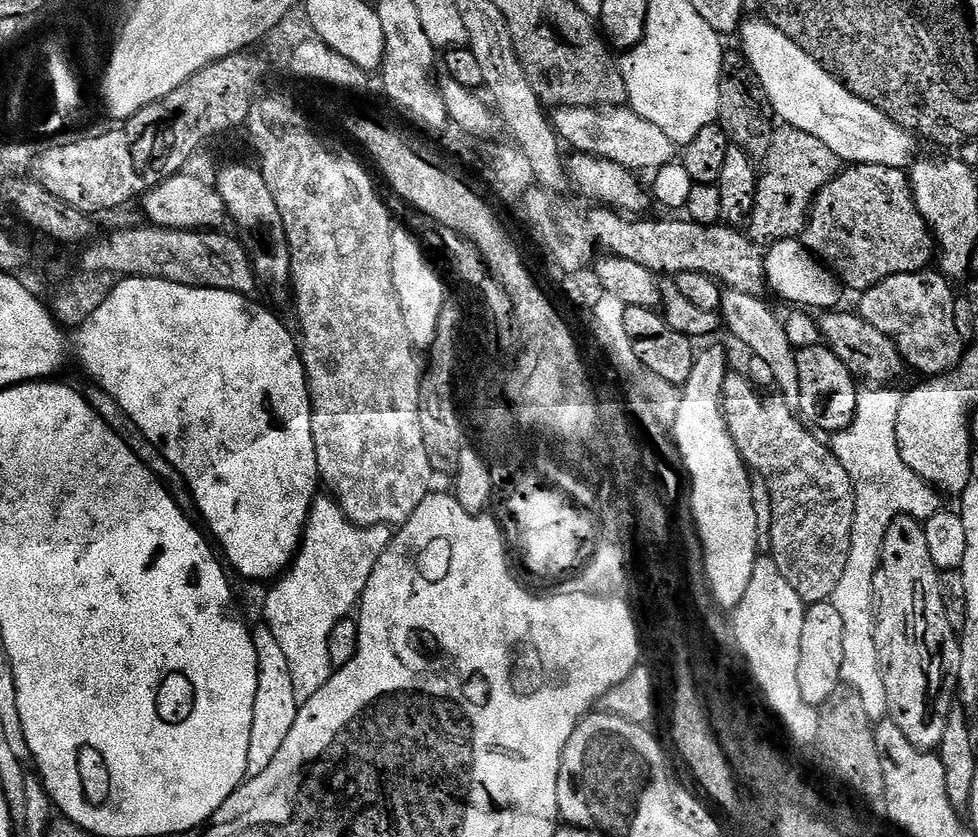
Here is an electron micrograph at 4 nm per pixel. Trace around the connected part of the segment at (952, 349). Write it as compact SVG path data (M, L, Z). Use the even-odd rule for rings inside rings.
M925 270L922 272L911 272L910 274L894 274L874 287L866 289L859 297L860 308L858 314L874 330L882 330L894 344L905 365L916 372L925 372L925 377L931 378L951 371L960 361L962 355L962 343L958 338L958 330L954 326L954 306L958 303L957 297L952 297L952 288L949 277L939 271Z

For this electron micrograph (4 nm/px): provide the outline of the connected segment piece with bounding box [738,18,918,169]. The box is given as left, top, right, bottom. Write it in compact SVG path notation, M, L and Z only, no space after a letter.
M763 18L745 19L738 29L739 36L747 67L756 75L756 82L766 94L773 113L781 116L787 127L814 134L818 142L826 142L826 146L838 154L840 161L849 165L909 167L912 151L918 143L917 137L896 125L882 110L870 106L870 102L855 96L841 80L814 62L806 50L790 42L782 30Z

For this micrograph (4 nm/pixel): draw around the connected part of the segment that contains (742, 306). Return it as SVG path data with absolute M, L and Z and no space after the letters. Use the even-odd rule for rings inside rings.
M731 290L721 291L720 310L723 327L728 328L728 332L740 344L745 344L749 348L748 352L753 356L762 358L771 367L774 374L774 385L781 388L782 399L789 408L796 410L800 407L800 391L798 390L796 355L793 346L786 336L784 321L780 316L776 317L768 309L767 299L742 294Z

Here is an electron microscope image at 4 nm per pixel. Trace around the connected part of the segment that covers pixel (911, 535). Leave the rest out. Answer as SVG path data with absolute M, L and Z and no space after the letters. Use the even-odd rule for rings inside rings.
M895 516L884 535L880 567L874 574L874 646L878 646L878 662L882 686L886 686L888 716L896 723L898 730L902 730L902 734L914 742L914 746L925 750L939 749L959 682L960 638L950 622L946 622L946 605L938 586L940 573L941 569L937 568L934 558L930 558L930 546L926 543L923 523L912 516Z

